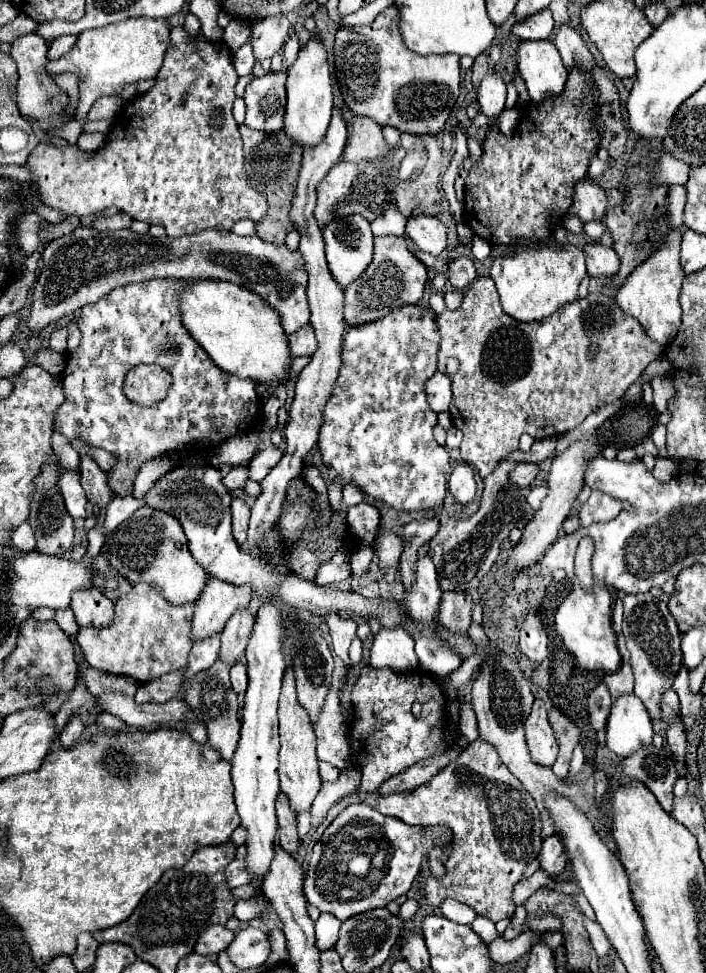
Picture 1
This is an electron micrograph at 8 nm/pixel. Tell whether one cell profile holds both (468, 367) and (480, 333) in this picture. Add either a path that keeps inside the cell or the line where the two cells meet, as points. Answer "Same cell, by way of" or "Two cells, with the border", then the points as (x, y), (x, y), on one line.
Same cell, by way of (471, 363)

